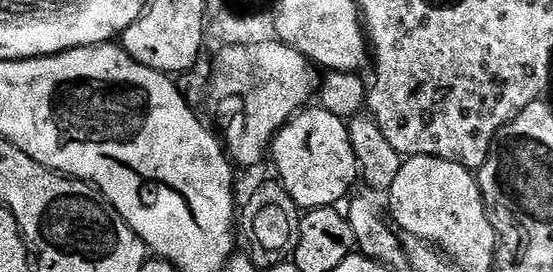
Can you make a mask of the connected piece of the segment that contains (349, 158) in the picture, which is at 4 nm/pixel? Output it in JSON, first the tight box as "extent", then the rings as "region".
{"extent":[272,109,360,212],"region":[[[310,109],[295,114],[275,134],[272,143],[272,158],[274,154],[274,166],[278,169],[277,181],[290,193],[294,203],[306,212],[322,206],[337,207],[338,201],[351,193],[349,190],[354,181],[357,183],[360,178],[356,152],[352,152],[349,125],[332,112]]]}

